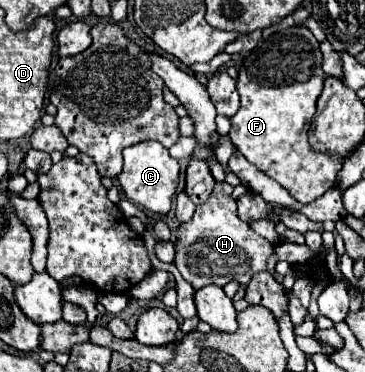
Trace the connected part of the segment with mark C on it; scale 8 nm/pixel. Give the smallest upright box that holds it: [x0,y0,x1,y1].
[118,141,178,215]

